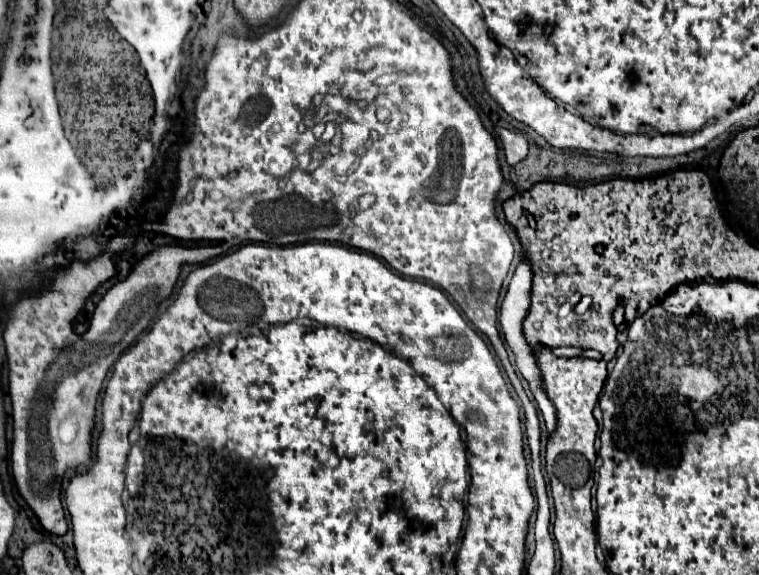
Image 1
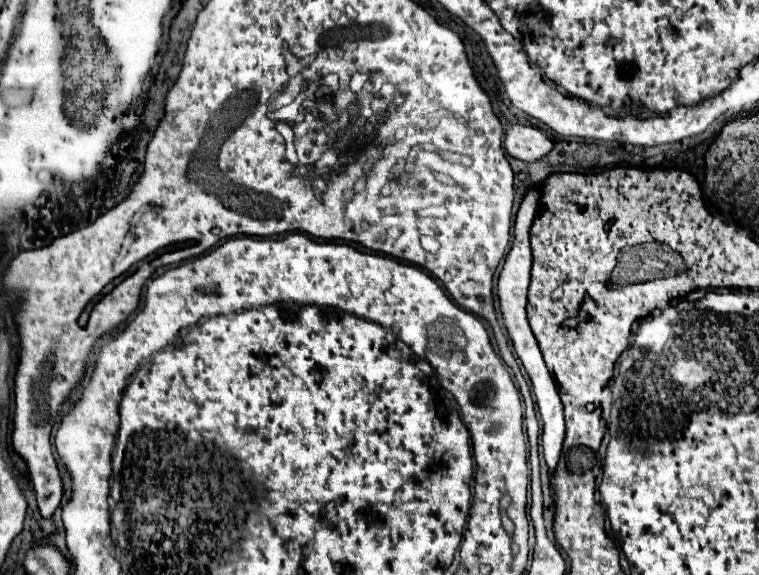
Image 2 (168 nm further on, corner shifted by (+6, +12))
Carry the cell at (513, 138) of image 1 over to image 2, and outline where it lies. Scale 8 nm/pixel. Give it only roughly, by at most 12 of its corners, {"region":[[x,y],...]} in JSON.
{"region":[[510,124],[504,148],[522,162],[540,160],[552,140],[534,126]]}

